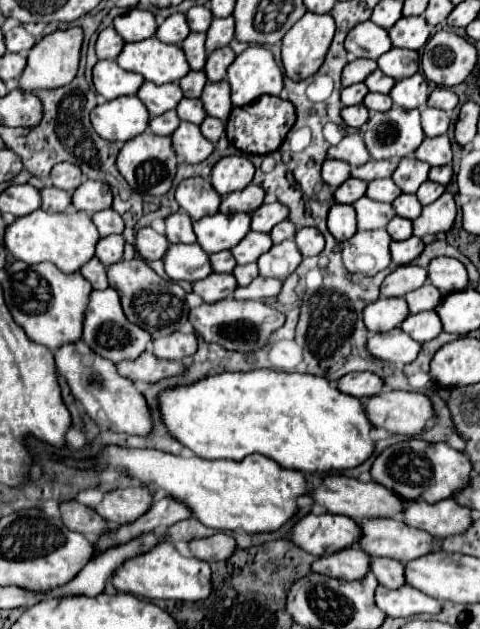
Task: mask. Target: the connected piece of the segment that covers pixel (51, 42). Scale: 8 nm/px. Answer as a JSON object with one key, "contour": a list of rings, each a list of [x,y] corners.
{"contour":[[[80,28],[56,30],[48,36],[44,36],[28,52],[28,64],[22,72],[22,76],[18,78],[18,88],[22,92],[34,92],[34,90],[54,90],[54,88],[60,88],[64,84],[70,84],[78,72],[80,46],[82,46],[82,30]]]}

